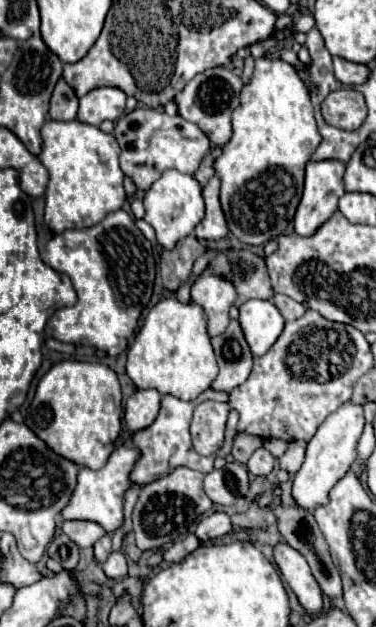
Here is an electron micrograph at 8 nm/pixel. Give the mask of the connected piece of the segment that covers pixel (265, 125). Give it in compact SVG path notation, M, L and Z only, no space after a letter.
M257 58L253 80L241 90L241 104L233 112L233 136L223 146L223 154L213 162L213 170L221 180L221 208L231 234L251 246L263 246L289 232L297 204L303 192L305 164L317 150L321 134L313 118L309 92L295 68L283 60Z

